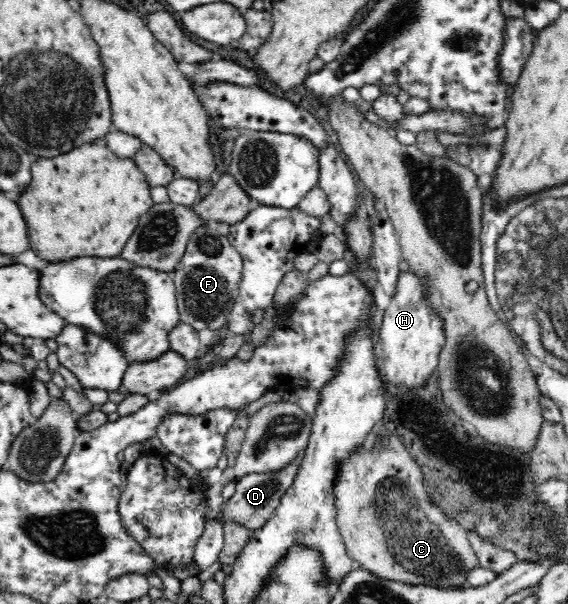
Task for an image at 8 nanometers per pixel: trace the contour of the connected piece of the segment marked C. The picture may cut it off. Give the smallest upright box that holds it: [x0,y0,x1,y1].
[334,429,470,587]

